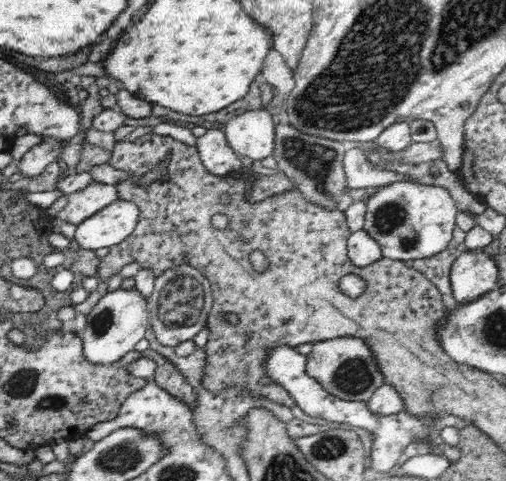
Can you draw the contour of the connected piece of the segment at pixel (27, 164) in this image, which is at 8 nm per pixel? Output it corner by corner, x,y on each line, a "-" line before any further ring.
47,138
22,156
17,164
17,173
27,181
37,181
45,175
47,167
57,159
61,151
58,141

